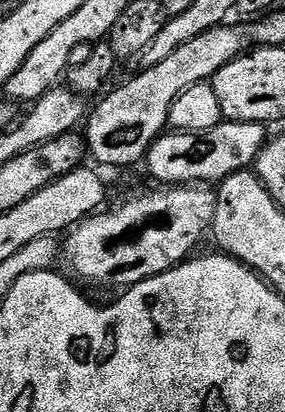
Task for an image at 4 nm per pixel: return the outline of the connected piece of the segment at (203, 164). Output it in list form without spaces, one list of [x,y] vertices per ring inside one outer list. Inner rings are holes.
[[[224,120],[216,128],[195,134],[163,132],[150,145],[144,166],[150,169],[151,176],[158,184],[221,184],[228,176],[253,167],[267,140],[266,130],[267,127],[261,122]]]

